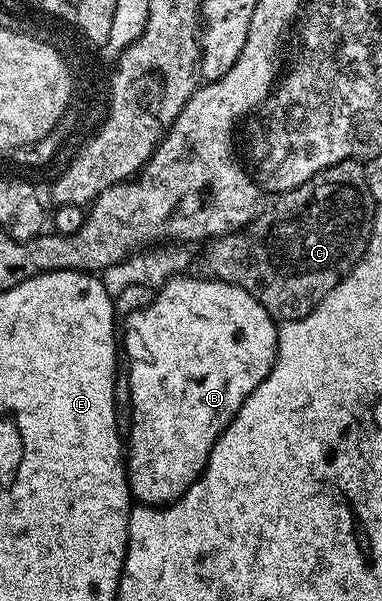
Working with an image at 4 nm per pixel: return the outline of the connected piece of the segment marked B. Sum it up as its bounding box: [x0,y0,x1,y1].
[120,276,279,506]

